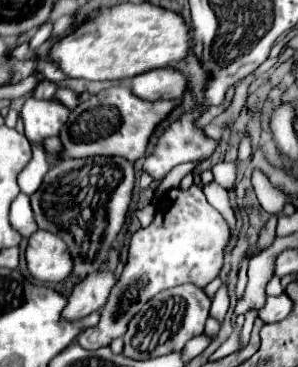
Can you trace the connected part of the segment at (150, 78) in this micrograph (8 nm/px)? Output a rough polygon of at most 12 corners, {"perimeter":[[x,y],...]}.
{"perimeter":[[174,69],[136,75],[132,93],[144,101],[180,99],[186,77]]}

